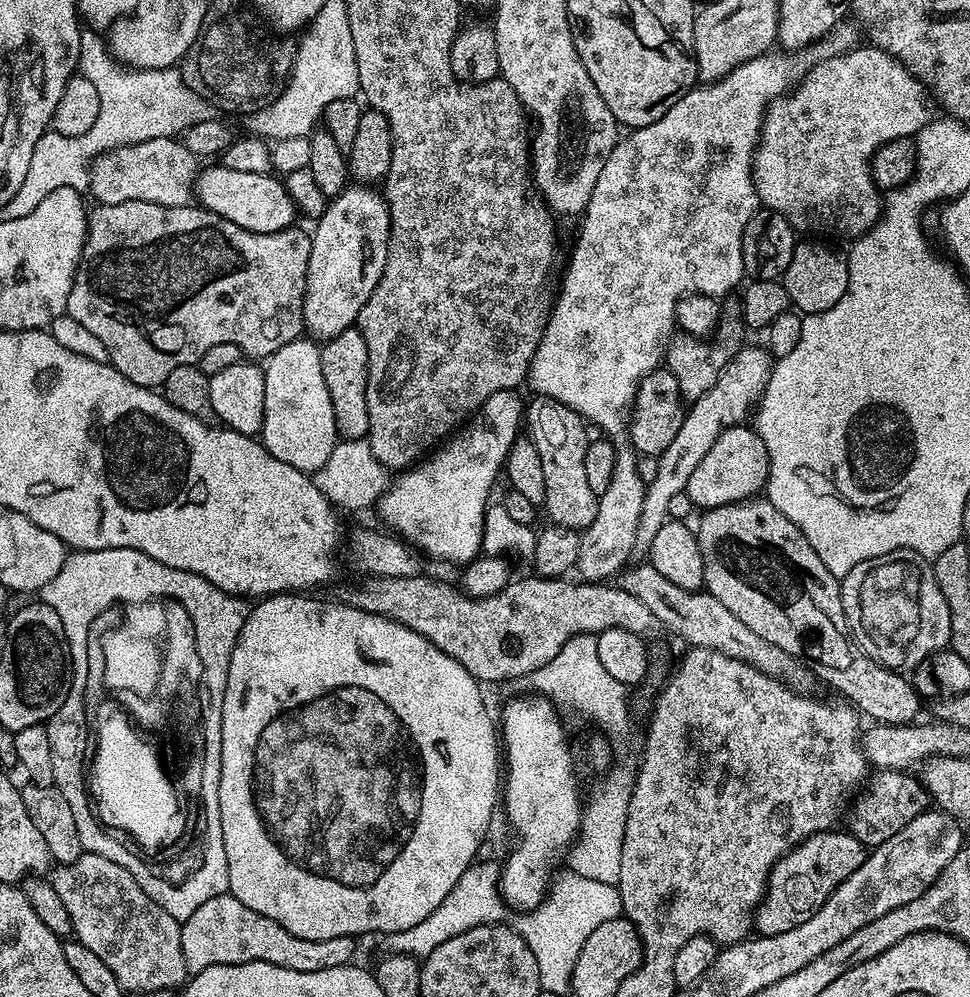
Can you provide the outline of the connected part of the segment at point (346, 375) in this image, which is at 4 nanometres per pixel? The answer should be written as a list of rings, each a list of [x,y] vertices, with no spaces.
[[[353,326],[342,330],[342,334],[323,341],[320,357],[322,378],[326,378],[326,390],[330,390],[330,402],[334,402],[337,433],[346,440],[365,439],[370,422],[370,414],[366,410],[366,386],[368,385],[366,338],[362,338],[359,327]]]

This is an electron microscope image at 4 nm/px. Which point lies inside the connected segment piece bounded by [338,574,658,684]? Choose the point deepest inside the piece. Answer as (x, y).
(498, 637)

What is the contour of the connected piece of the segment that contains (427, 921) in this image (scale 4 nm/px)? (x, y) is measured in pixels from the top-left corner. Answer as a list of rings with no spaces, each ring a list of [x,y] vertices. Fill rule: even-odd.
[[[473,862],[470,867],[458,878],[454,890],[442,898],[442,906],[434,910],[434,914],[429,914],[427,918],[422,918],[415,926],[410,926],[410,930],[401,932],[389,932],[383,937],[384,944],[388,947],[389,953],[401,952],[407,956],[423,958],[430,955],[442,942],[454,938],[457,934],[466,934],[466,930],[474,930],[474,926],[483,924],[499,924],[505,919],[506,905],[504,898],[500,894],[500,874],[501,865],[480,864]]]

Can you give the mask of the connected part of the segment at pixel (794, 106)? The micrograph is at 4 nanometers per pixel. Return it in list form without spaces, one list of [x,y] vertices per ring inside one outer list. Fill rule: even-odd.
[[[857,46],[851,52],[844,52],[841,56],[835,56],[829,60],[819,60],[813,68],[808,69],[808,73],[801,78],[800,83],[791,92],[772,101],[768,106],[768,111],[764,113],[760,141],[756,143],[756,153],[752,159],[752,181],[761,205],[782,214],[782,218],[786,218],[786,222],[790,222],[790,226],[800,234],[817,232],[815,235],[820,238],[830,238],[826,236],[855,238],[863,236],[865,232],[871,232],[880,216],[882,207],[882,192],[876,187],[872,177],[872,155],[886,142],[898,138],[915,137],[916,133],[922,130],[922,126],[926,126],[929,122],[928,104],[930,105],[930,96],[920,79],[912,72],[908,72],[906,66],[898,63],[890,53],[883,52],[880,48]]]

